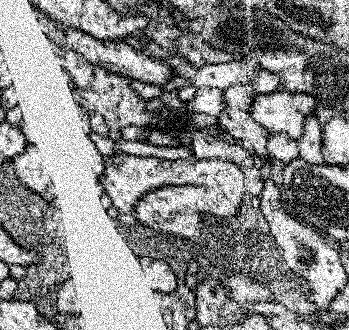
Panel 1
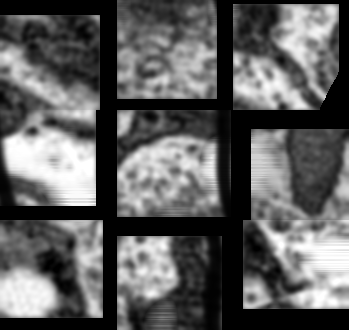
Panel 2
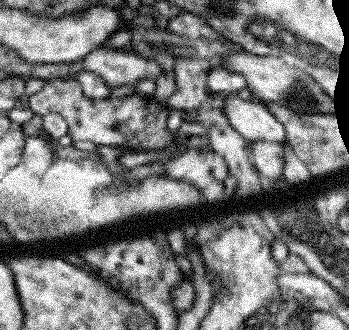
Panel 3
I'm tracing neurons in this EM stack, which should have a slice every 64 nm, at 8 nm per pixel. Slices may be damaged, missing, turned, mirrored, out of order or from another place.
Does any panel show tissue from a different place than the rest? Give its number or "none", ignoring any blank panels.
2

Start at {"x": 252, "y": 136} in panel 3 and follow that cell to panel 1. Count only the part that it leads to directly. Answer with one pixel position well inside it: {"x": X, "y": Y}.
{"x": 278, "y": 111}

